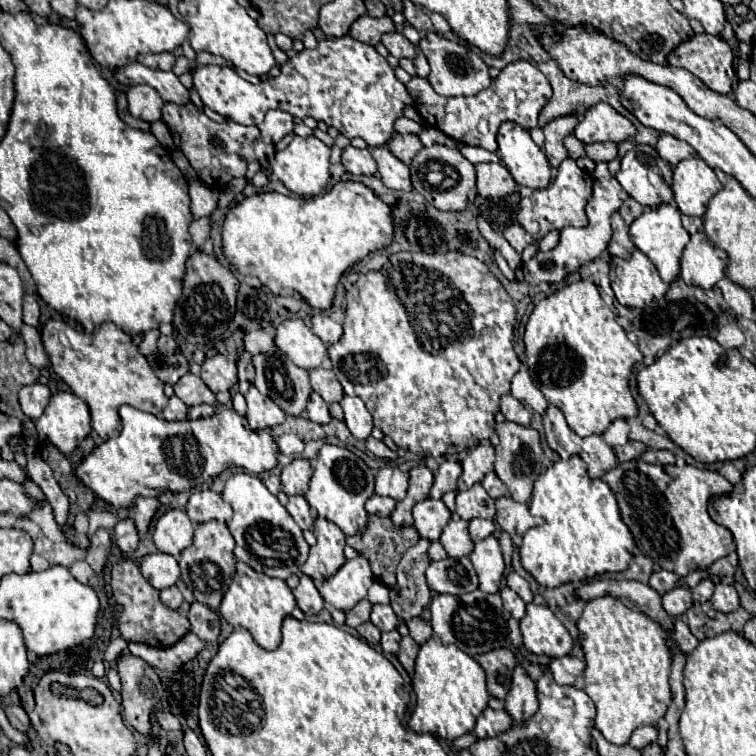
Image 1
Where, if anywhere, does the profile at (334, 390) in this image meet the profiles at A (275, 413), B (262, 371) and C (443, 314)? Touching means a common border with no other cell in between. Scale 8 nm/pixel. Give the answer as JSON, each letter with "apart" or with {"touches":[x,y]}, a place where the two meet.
{"A":"apart","B":{"touches":[309,381]},"C":{"touches":[338,380]}}

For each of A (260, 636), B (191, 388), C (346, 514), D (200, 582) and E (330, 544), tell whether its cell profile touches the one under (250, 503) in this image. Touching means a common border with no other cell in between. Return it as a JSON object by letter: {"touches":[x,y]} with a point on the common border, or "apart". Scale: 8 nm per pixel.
{"A":{"touches":[259,571]},"B":"apart","C":"apart","D":{"touches":[234,541]},"E":{"touches":[305,561]}}

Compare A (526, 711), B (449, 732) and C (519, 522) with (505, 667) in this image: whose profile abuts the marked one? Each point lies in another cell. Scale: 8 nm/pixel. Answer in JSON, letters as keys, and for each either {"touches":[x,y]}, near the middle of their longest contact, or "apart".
{"A":{"touches":[511,683]},"B":{"touches":[484,673]},"C":"apart"}

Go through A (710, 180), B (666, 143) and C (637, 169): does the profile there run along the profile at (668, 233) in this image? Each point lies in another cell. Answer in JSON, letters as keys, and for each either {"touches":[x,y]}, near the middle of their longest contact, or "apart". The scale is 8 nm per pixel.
{"A":{"touches":[677,207]},"B":"apart","C":{"touches":[657,205]}}

